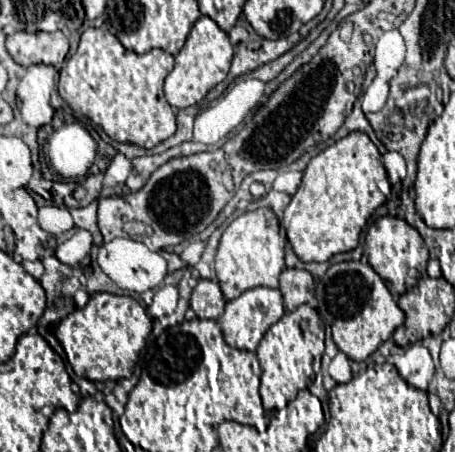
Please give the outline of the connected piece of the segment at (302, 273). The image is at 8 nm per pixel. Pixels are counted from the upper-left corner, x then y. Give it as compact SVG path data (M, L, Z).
M283 270L279 278L279 290L283 292L283 304L285 310L295 310L301 304L307 304L313 300L315 284L313 276L307 270Z

